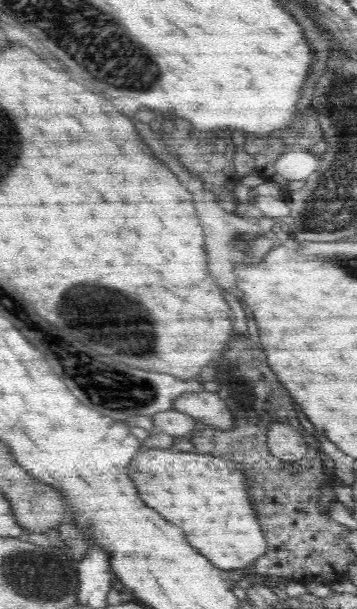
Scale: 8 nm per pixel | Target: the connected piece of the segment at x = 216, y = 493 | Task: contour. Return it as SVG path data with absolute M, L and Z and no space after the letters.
M156 448L143 452L139 451L130 462L130 469L128 469L128 471L130 471L130 479L136 483L135 486L138 490L140 499L146 503L146 506L152 507L152 509L158 511L166 521L170 521L170 523L174 523L176 527L180 527L180 529L184 531L184 535L186 535L186 541L188 541L188 543L190 543L198 553L202 553L204 557L207 557L214 567L225 571L241 570L247 568L248 565L252 565L258 557L265 555L268 550L269 544L267 543L267 538L263 535L257 512L255 511L255 507L252 505L252 500L250 500L250 492L248 492L248 486L246 486L246 474L240 470L238 464L234 464L234 462L231 462L230 460L225 460L224 458L210 454L180 452L173 449L167 450Z

